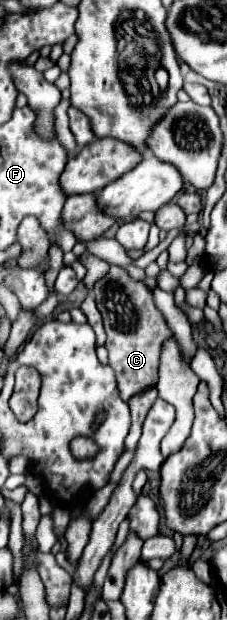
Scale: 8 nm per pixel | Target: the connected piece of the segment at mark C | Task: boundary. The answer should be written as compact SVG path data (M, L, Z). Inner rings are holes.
M111 266L109 274L95 284L93 294L107 332L105 348L109 350L109 366L117 374L121 398L127 402L131 396L157 384L161 344L173 332L165 324L161 312L155 308L151 290L145 284L131 280L121 266Z

